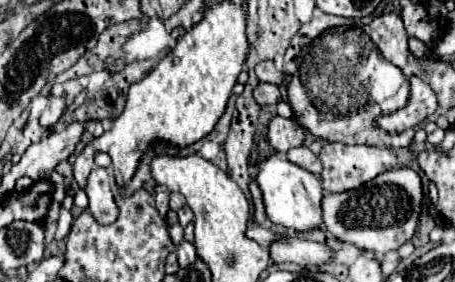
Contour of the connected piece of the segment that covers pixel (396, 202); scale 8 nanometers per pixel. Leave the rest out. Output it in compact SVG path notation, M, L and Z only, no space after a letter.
M395 168L379 174L371 182L341 194L327 194L323 200L325 228L341 242L355 244L363 250L383 256L385 252L399 250L409 242L419 226L423 202L423 184L419 172L413 168Z

